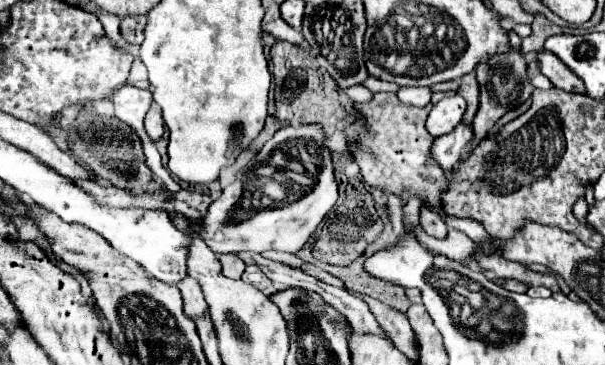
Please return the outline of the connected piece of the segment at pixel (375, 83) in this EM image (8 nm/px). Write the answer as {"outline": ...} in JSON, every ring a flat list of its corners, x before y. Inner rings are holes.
{"outline":[[369,76,362,85,367,87,373,94,378,93,378,92,397,93,397,91,400,88,395,83,379,80,373,76]]}

